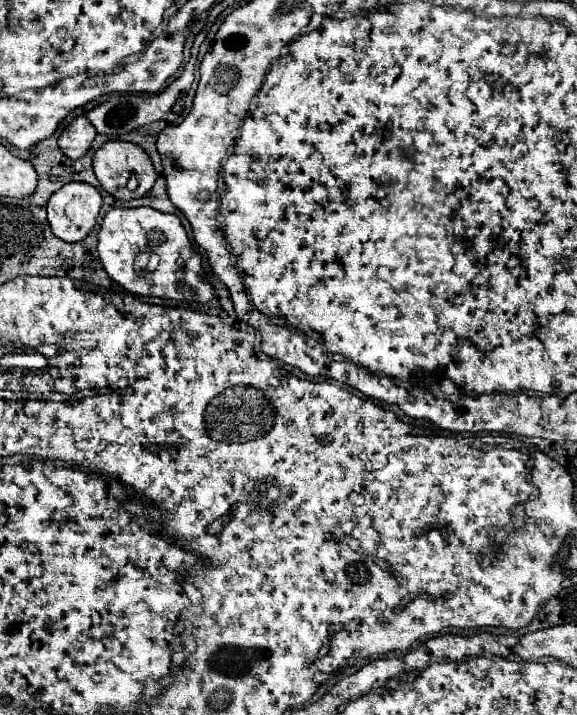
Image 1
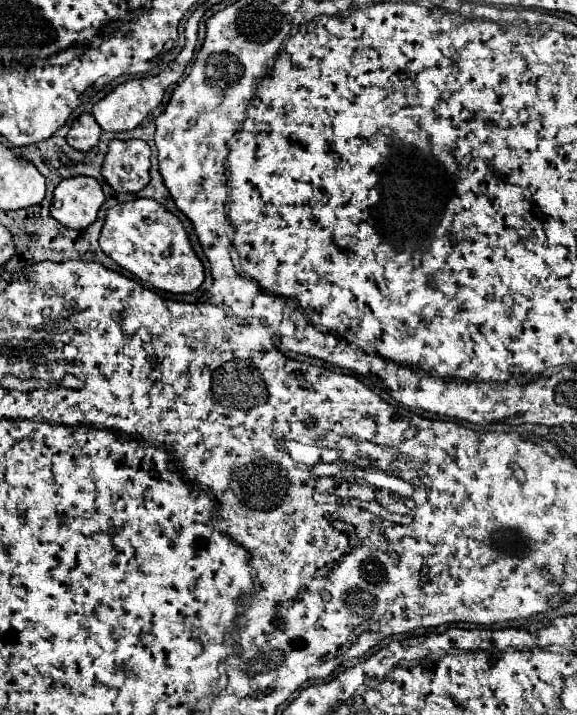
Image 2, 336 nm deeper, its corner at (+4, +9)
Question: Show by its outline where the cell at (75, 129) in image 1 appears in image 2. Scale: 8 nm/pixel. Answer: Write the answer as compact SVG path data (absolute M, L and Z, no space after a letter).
M81 114L69 128L67 144L75 150L91 150L97 144L101 132L101 126L95 122L91 114Z

